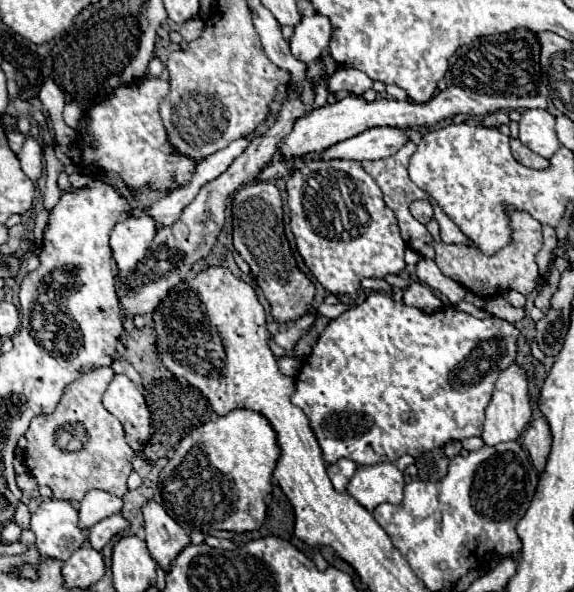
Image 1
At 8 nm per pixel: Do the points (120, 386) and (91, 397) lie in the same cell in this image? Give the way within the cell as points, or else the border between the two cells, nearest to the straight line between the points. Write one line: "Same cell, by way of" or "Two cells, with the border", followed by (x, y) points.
Two cells, with the border (116, 374), (109, 383), (102, 402), (105, 409), (121, 422), (125, 430), (126, 442), (137, 453)

